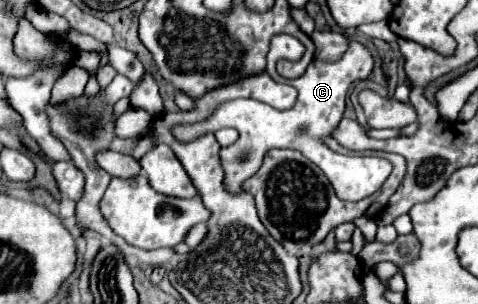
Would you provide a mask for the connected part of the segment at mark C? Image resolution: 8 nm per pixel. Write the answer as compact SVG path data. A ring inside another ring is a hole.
M350 41L350 49L344 53L344 57L336 63L326 63L326 61L318 61L314 59L306 73L302 77L292 79L291 86L298 90L298 100L296 105L288 111L278 111L272 109L264 103L258 101L250 101L250 99L234 99L234 101L224 101L220 103L214 113L210 117L206 117L200 123L188 123L188 125L174 125L172 127L172 135L178 141L194 141L196 137L202 137L204 133L214 133L216 129L222 127L234 127L240 131L240 137L234 145L222 149L220 157L222 157L222 167L226 173L226 187L232 193L242 191L242 181L252 177L264 159L264 153L268 149L280 147L280 149L298 149L302 151L312 163L316 163L326 177L330 179L336 195L344 201L360 201L372 193L376 193L382 183L388 179L392 165L386 159L380 157L348 157L348 155L338 155L334 151L330 151L320 139L330 135L332 129L338 125L338 121L342 119L344 107L346 107L346 95L348 89L354 81L358 79L366 79L372 71L372 57L370 51L356 43ZM240 147L242 147L242 161L240 161Z

